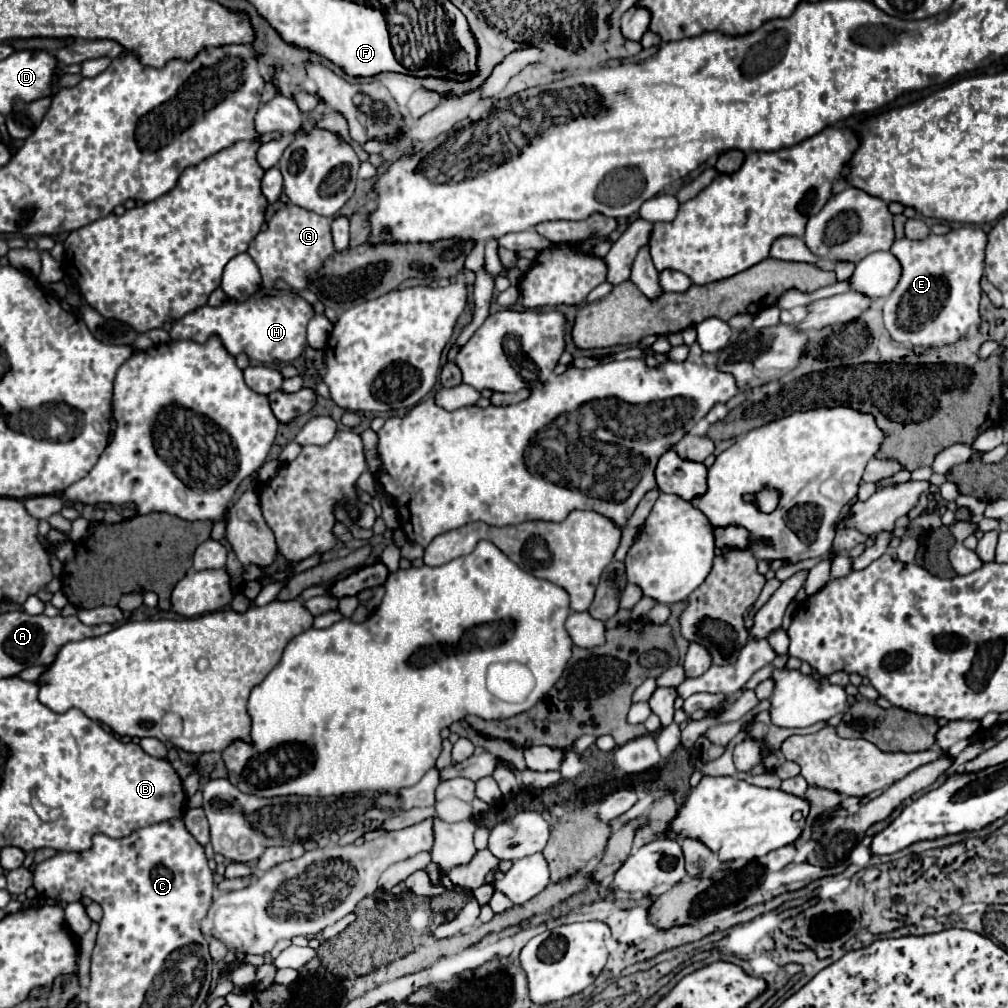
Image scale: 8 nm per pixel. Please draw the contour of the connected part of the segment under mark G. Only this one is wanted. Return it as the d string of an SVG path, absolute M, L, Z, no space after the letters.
M287 205L269 219L269 229L261 231L257 239L251 241L247 253L257 263L265 287L271 287L275 279L283 279L295 291L303 291L307 285L307 275L317 271L323 261L335 253L329 219L297 205Z

